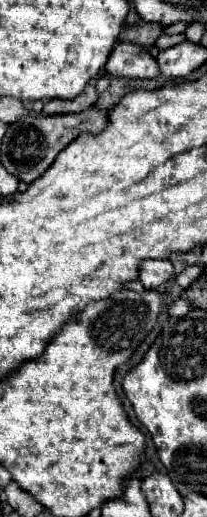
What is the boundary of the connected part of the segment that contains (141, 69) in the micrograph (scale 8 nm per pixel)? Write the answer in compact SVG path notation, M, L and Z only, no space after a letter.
M115 44L103 72L115 78L157 78L159 66L145 48L137 44Z

